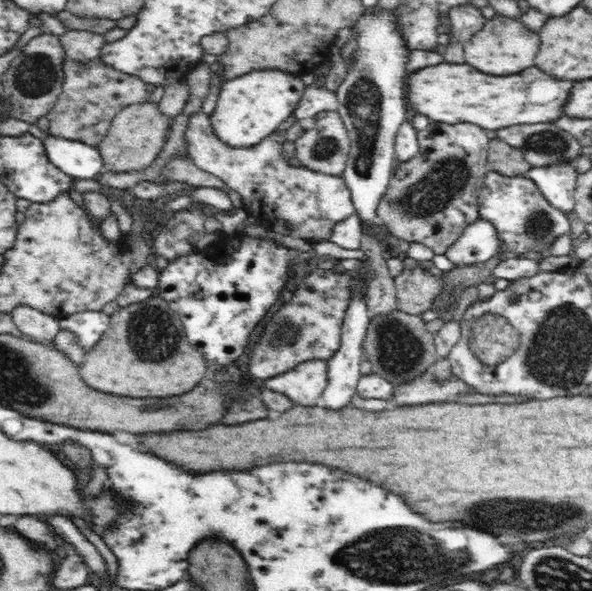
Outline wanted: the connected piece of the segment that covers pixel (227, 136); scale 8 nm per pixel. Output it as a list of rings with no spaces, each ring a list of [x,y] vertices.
[[[263,69],[263,72],[249,72],[243,76],[225,80],[219,91],[215,111],[209,115],[215,136],[235,148],[247,148],[259,144],[271,133],[277,131],[281,122],[299,105],[307,88],[301,75],[279,72],[283,69]]]

